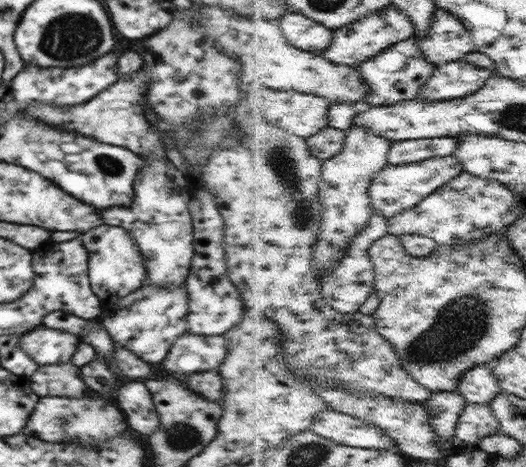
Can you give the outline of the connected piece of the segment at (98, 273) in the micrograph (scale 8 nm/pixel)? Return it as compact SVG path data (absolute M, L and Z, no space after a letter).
M99 225L80 235L88 253L88 278L93 293L101 301L115 302L134 291L147 281L147 269L143 265L139 248L125 229Z

